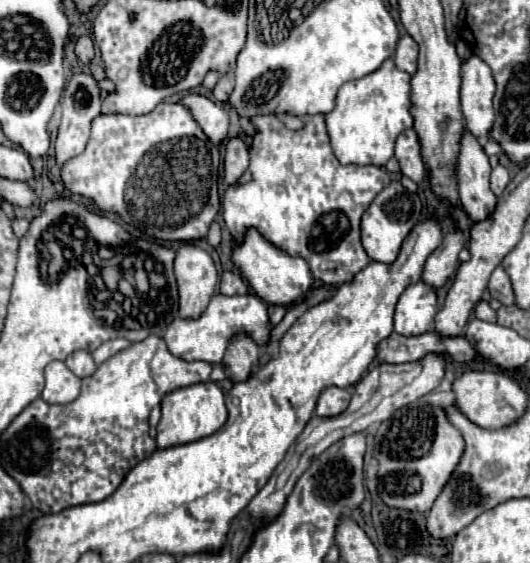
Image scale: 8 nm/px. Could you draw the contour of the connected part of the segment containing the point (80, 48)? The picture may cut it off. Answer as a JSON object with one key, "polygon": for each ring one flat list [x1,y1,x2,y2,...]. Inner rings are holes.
{"polygon":[[83,35,83,37,77,39,77,43,75,43,75,55,77,55,77,59,79,59,81,63,89,63,89,61,93,59,95,49,93,49,93,41,91,41,91,37]]}

